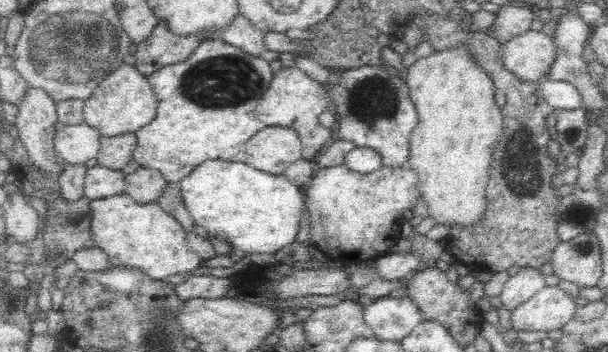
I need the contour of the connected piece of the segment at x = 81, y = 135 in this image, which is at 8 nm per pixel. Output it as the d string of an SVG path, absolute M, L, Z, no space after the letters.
M83 122L72 126L58 126L55 134L55 155L64 164L84 165L88 160L97 159L100 148L99 132Z

